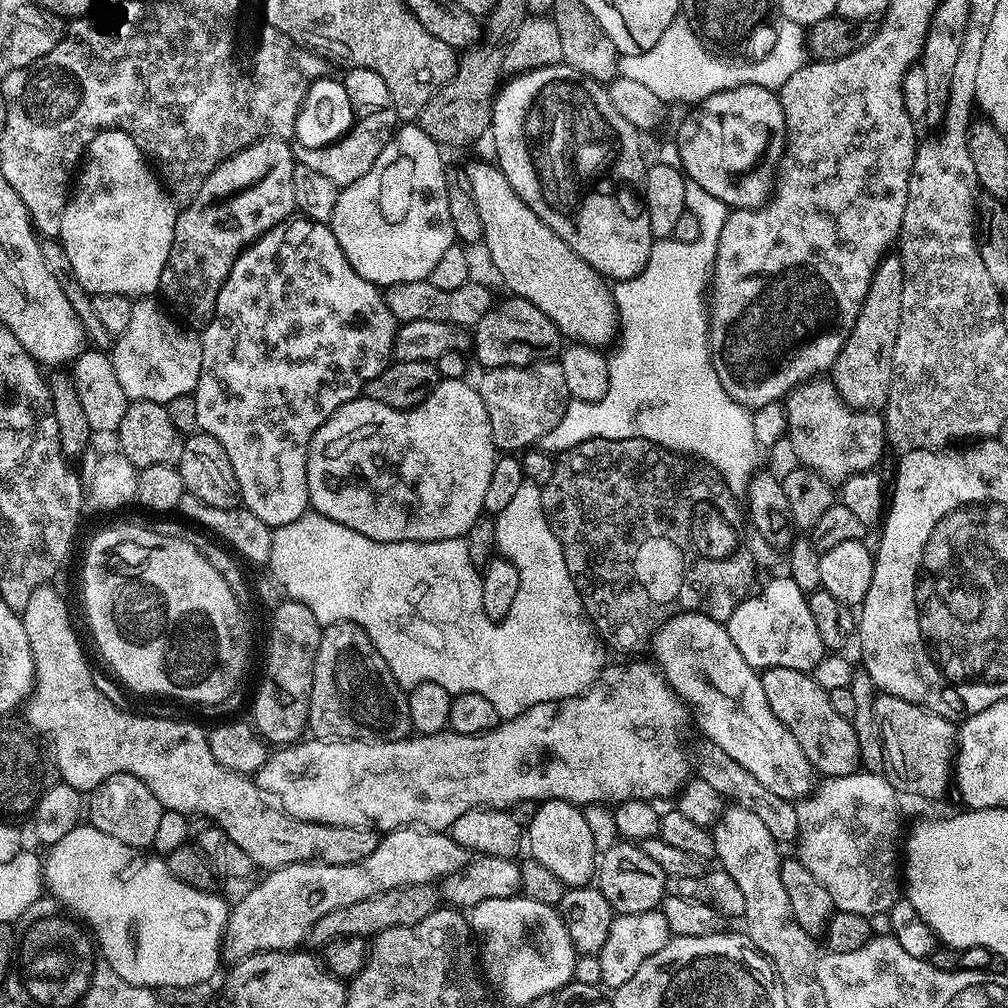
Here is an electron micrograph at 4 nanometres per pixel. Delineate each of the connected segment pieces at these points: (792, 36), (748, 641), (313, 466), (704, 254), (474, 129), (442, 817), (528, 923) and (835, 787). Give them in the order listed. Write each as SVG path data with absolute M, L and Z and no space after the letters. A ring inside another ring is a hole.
M678 18L666 26L666 34L637 56L621 56L619 75L634 78L642 86L650 86L653 94L658 94L666 102L677 100L680 104L695 106L715 92L738 88L743 84L757 84L778 90L809 59L806 47L806 32L801 25L784 20L776 32L772 49L761 60L753 64L739 64L736 60L723 60L712 52L707 52L705 41L687 19Z
M773 576L767 582L769 584L761 592L753 591L736 607L734 614L730 614L726 621L730 639L754 669L785 668L811 673L820 661L821 653L812 652L816 627L812 625L806 594L791 576Z
M467 379L441 380L439 386L416 408L391 408L382 406L382 402L374 402L367 398L346 402L316 431L311 441L308 451L308 489L311 507L326 518L342 526L350 526L350 530L358 530L358 534L378 542L430 542L467 537L468 532L478 523L484 512L486 489L498 455L486 406L482 406L482 398L476 393L475 387L468 383Z
M686 179L686 211L694 214L698 218L698 238L694 242L678 242L671 238L660 238L653 243L650 250L650 258L646 266L634 278L621 280L612 288L612 298L616 301L616 315L618 317L618 343L615 345L616 353L608 356L608 369L610 370L610 386L606 394L598 402L582 402L581 400L569 399L564 408L562 418L558 418L558 426L550 430L540 439L539 447L549 454L559 454L568 452L574 446L578 446L587 440L594 438L606 438L607 440L621 440L622 438L642 438L655 444L660 444L664 448L670 448L677 452L683 452L689 457L703 460L726 482L726 486L731 492L744 494L748 491L748 482L753 472L757 471L759 462L762 460L762 449L754 438L754 424L752 422L752 412L741 406L730 394L726 394L722 382L718 382L718 374L712 365L712 351L708 349L708 322L710 319L710 304L706 299L706 293L710 288L712 279L712 267L718 254L718 238L722 238L722 226L726 226L726 218L730 211L727 204L723 204L714 194L706 194L698 182Z
M477 42L459 53L454 74L434 93L418 117L424 133L445 149L472 144L491 129L492 102L502 84L504 48L484 43Z
M609 663L600 671L600 678L579 696L571 696L565 700L547 700L538 706L530 706L522 714L501 719L500 725L494 730L483 732L477 736L458 734L451 730L439 732L434 736L409 735L403 740L317 740L304 738L294 744L280 746L269 757L267 763L254 774L256 785L262 789L279 807L299 820L309 820L319 824L333 824L334 826L354 826L355 828L370 828L381 834L393 832L395 828L409 826L423 826L428 830L448 830L452 823L466 810L475 808L503 808L505 810L518 802L535 800L565 800L577 806L590 804L606 804L615 806L627 800L646 800L661 802L667 796L675 797L688 784L688 752L684 749L684 731L690 726L690 708L688 704L666 682L664 673L655 663L649 664L612 664Z
M517 894L478 902L467 917L470 931L478 941L483 975L491 987L493 984L504 995L506 1003L527 1006L534 998L552 994L574 978L578 953L570 942L570 934L566 934L566 922L562 922L553 905Z
M857 770L825 779L813 796L796 804L800 831L798 859L814 878L818 878L818 882L822 882L822 886L826 886L833 909L870 917L879 912L889 913L896 900L901 899L898 861L902 856L902 836L900 840L900 804L896 799L896 789L883 775Z

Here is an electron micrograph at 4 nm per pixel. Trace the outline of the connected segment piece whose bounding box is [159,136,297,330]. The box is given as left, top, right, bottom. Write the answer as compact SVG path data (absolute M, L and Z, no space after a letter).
M267 136L265 140L254 142L222 161L208 175L206 182L202 182L202 190L198 190L191 204L183 205L179 209L174 226L174 242L170 246L170 258L166 258L166 266L162 270L159 295L166 304L168 299L167 307L189 329L202 330L212 321L218 294L241 252L262 233L271 230L275 224L284 223L297 211L294 202L296 166L293 145L287 140Z

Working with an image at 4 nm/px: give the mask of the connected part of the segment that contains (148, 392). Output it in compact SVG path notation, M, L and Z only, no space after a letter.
M156 298L133 299L130 323L126 325L126 330L122 330L120 336L115 337L110 355L114 374L118 374L118 383L121 384L122 390L126 390L129 401L145 400L167 406L174 398L195 393L198 378L202 374L202 346L199 335L195 331L189 330L183 323L173 319L162 304L162 309L160 309L159 303L161 304L161 301Z

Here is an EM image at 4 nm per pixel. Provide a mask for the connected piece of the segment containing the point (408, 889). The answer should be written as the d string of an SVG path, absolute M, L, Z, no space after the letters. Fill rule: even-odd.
M407 884L394 890L386 890L382 894L374 894L374 898L362 898L362 902L354 902L350 906L342 906L326 918L322 918L308 931L307 943L313 949L336 940L339 936L351 938L375 938L382 930L390 930L398 926L414 926L422 922L422 918L435 912L442 904L442 892L436 884Z

